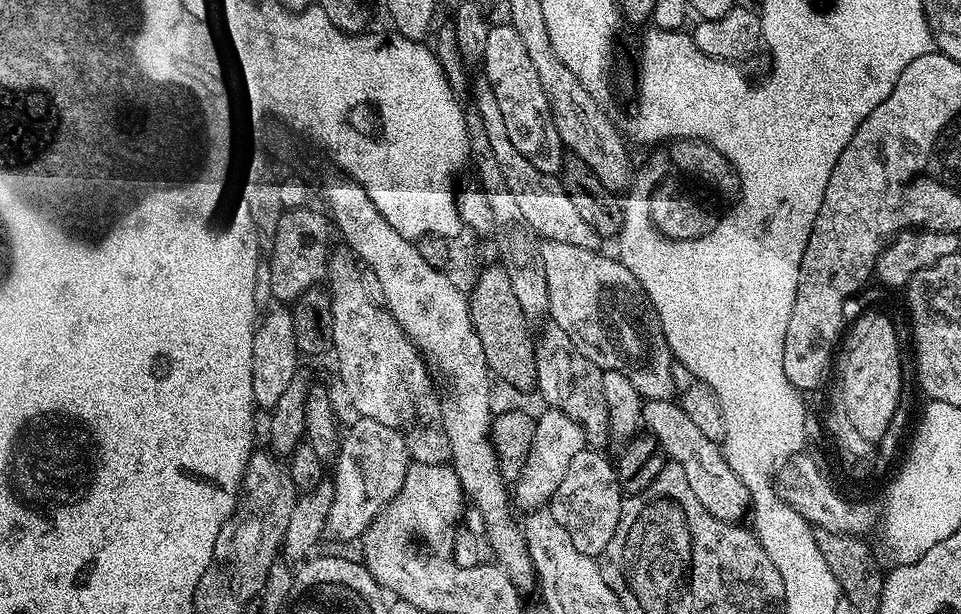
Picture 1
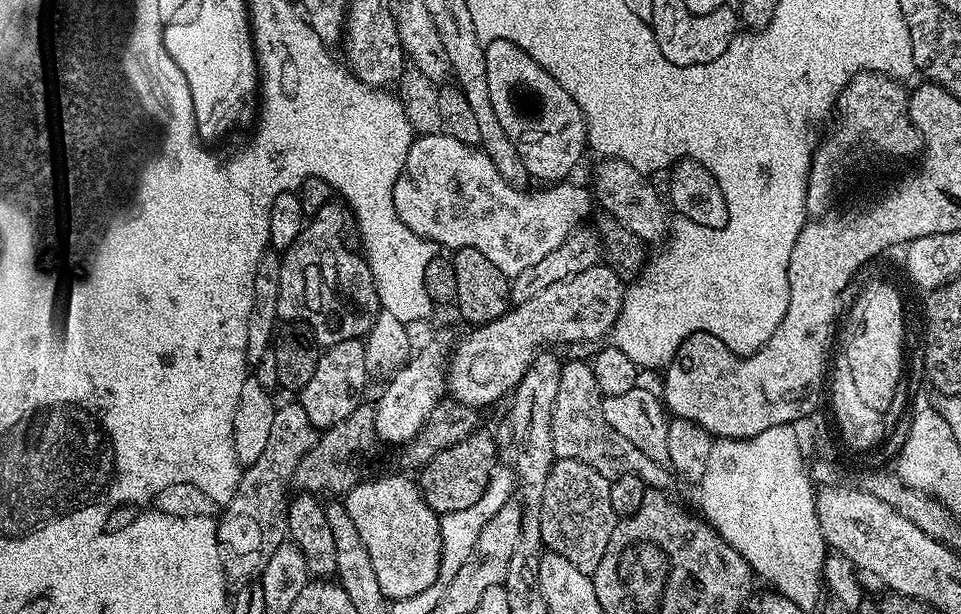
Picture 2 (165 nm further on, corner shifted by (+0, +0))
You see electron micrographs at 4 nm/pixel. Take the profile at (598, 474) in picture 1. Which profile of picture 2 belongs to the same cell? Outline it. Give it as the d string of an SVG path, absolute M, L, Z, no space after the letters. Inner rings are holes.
M562 459L553 461L543 487L539 525L545 547L562 554L572 566L588 575L596 572L618 519L610 501L610 484L611 479L592 466L576 459Z

